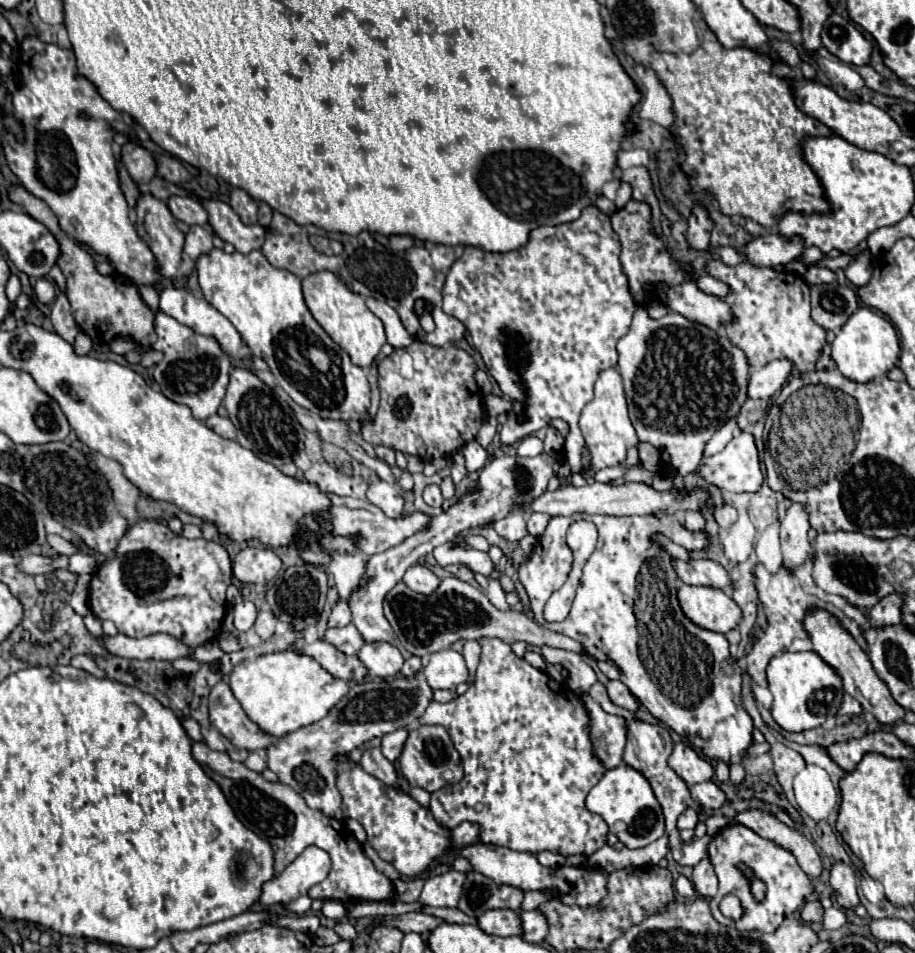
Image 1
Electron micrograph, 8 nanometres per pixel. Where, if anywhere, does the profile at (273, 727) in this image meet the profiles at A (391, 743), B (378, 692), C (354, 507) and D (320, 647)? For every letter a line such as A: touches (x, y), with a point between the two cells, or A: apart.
A: apart
B: touches (317, 720)
C: apart
D: touches (320, 665)

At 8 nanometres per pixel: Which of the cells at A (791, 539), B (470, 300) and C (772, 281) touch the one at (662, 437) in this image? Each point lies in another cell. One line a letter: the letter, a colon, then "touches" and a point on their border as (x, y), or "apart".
A: apart
B: touches (624, 335)
C: touches (738, 348)

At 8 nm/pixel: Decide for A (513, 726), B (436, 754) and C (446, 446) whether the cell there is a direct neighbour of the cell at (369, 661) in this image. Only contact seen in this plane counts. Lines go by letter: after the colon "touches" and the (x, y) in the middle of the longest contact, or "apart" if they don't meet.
A: apart
B: apart
C: apart

